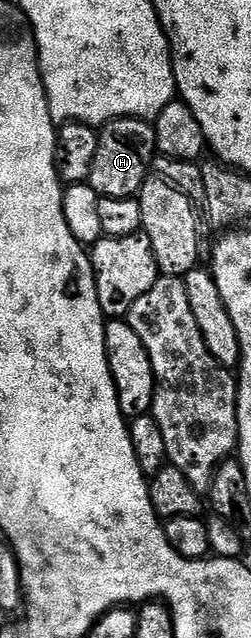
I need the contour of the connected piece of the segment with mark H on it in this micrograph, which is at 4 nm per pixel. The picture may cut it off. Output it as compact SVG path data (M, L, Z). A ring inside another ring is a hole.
M120 116L102 125L97 142L97 158L94 159L89 183L100 196L138 197L152 171L156 155L154 123L139 120L136 116Z

